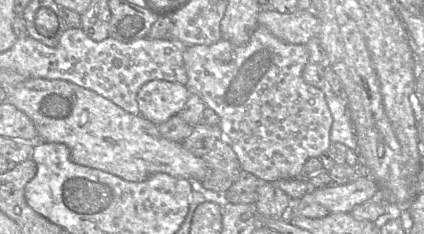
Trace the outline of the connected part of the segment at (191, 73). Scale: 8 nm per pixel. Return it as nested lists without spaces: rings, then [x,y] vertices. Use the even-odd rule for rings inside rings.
[[[258,25],[245,45],[234,46],[225,39],[210,46],[193,45],[185,49],[183,59],[189,93],[198,95],[206,107],[218,114],[219,127],[243,171],[267,182],[293,179],[301,173],[308,159],[319,158],[328,151],[332,115],[322,90],[308,85],[302,78],[302,71],[309,62],[305,44],[286,43]]]

